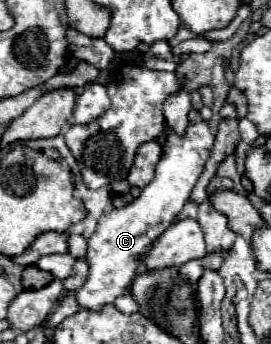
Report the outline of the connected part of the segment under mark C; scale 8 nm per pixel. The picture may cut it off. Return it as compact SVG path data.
M207 121L191 123L183 135L169 129L157 163L155 179L143 187L141 195L133 203L121 209L113 209L99 219L97 231L89 239L89 277L85 285L75 291L75 297L83 309L99 311L99 307L113 303L119 295L127 293L133 277L137 275L139 259L147 253L147 247L151 247L151 243L173 223L177 213L187 203L191 189L201 177L213 151L213 139L215 137Z

